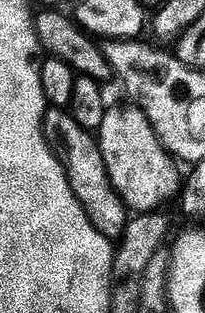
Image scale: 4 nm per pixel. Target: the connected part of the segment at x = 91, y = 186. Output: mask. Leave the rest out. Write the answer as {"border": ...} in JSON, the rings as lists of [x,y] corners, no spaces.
{"border":[[[62,109],[47,110],[44,120],[46,142],[61,160],[72,193],[80,201],[92,225],[104,238],[118,241],[126,229],[128,208],[121,197],[114,192],[114,186],[110,184],[106,166],[102,163],[102,154],[98,149],[97,138],[91,132],[85,131],[65,110],[58,110]]]}

